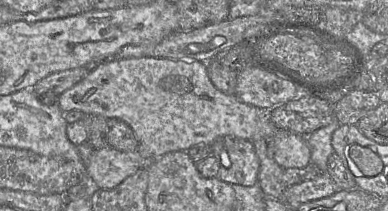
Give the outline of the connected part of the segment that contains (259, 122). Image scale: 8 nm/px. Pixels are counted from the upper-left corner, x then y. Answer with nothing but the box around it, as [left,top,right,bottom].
[58,57,311,188]

